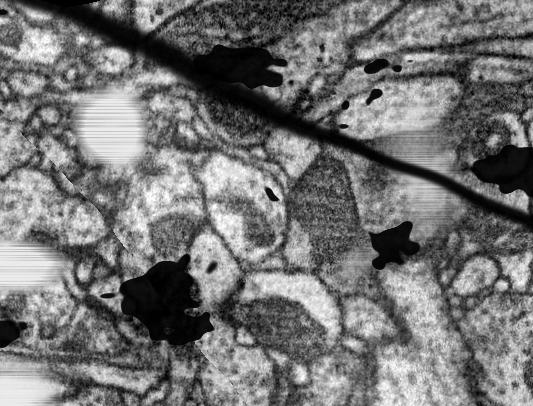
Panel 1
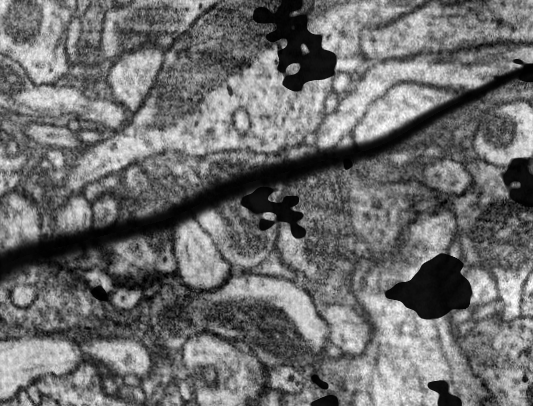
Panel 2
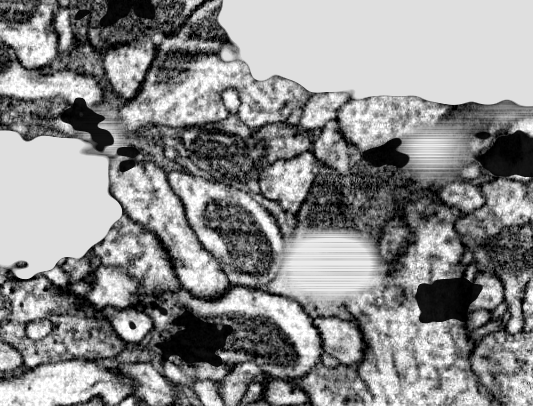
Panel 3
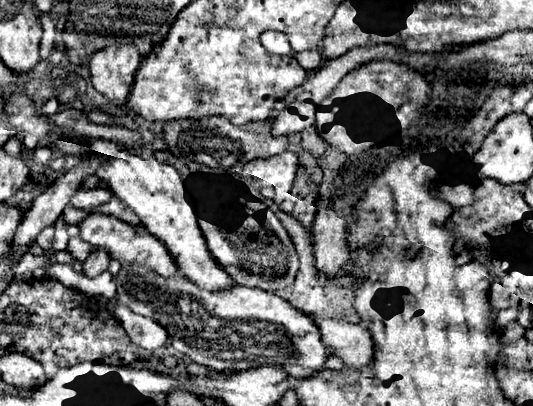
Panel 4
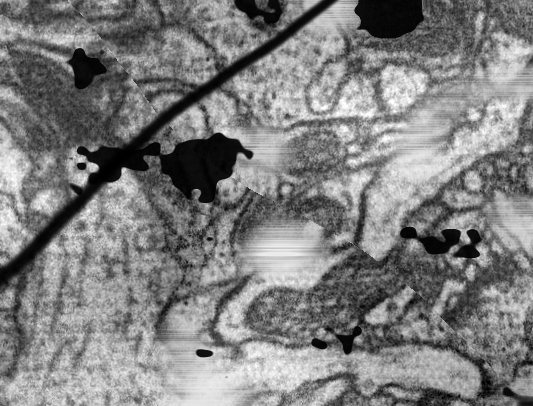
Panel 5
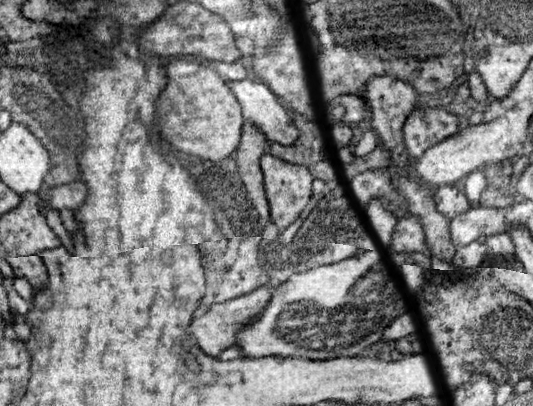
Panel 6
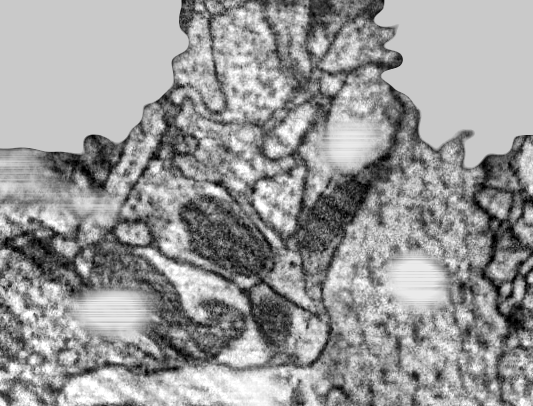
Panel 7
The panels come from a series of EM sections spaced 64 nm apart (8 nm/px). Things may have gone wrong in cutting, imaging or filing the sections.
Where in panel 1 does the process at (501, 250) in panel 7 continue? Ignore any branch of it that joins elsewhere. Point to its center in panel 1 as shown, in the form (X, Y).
(478, 274)

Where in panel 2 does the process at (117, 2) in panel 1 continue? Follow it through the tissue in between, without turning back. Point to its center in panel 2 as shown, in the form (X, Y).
(132, 80)

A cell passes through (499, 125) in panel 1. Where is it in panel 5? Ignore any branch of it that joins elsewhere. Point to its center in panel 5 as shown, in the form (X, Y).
(1, 166)

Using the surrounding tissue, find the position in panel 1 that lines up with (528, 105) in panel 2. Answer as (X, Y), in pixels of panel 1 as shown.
(522, 119)

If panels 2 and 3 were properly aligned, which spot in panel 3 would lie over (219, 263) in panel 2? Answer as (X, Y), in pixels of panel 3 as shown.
(227, 283)

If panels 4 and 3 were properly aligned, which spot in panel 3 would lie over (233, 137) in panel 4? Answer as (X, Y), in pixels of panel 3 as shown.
(249, 142)

